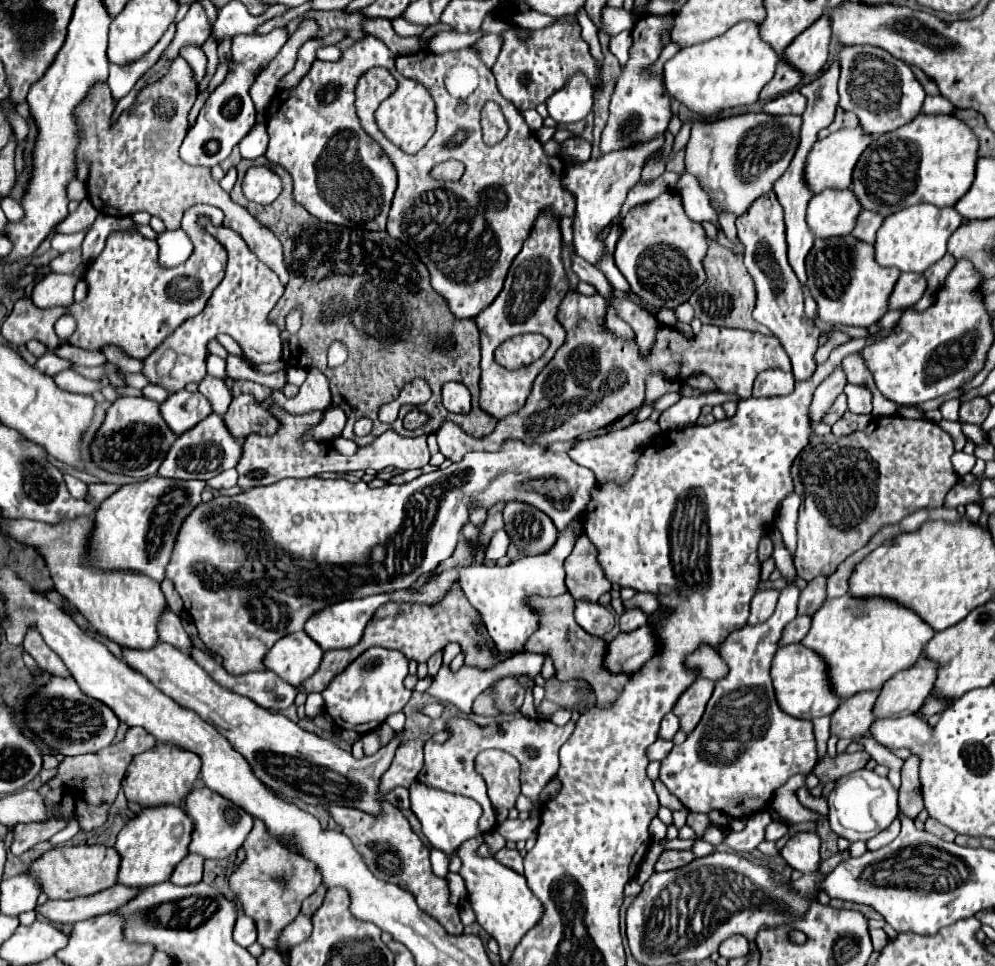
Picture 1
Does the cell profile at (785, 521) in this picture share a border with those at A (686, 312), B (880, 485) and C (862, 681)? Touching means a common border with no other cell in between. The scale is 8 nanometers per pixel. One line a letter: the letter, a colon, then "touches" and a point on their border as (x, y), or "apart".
A: apart
B: touches (796, 521)
C: apart

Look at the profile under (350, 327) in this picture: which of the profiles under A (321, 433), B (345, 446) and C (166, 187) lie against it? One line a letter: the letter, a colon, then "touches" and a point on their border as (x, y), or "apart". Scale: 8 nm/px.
A: touches (345, 415)
B: touches (350, 439)
C: touches (269, 229)

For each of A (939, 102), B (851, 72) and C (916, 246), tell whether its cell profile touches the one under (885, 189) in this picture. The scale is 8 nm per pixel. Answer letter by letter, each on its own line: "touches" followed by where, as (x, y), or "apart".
A: touches (938, 112)
B: touches (898, 127)
C: touches (920, 203)

